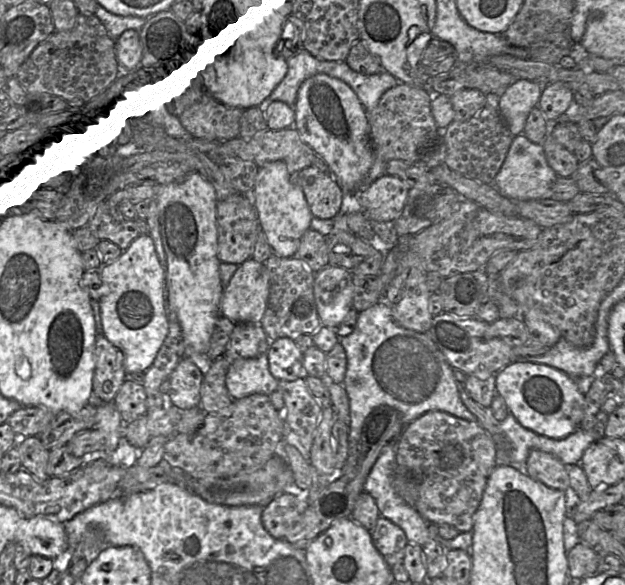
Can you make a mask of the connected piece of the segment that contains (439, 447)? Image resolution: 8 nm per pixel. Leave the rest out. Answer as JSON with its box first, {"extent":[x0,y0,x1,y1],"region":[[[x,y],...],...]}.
{"extent":[396,411,497,532],"region":[[[442,411],[427,412],[404,428],[397,441],[396,462],[401,473],[416,479],[418,496],[414,508],[425,521],[437,526],[448,524],[459,532],[472,531],[474,514],[488,478],[497,466],[495,443],[477,421],[466,421]]]}

